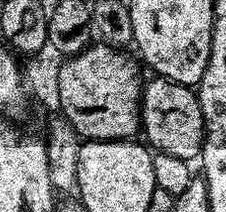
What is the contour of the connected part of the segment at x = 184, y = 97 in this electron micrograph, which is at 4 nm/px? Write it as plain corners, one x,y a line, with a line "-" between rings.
156,76
151,80
143,83
140,96
140,124
147,145
161,154
199,159
200,149
204,147
204,117
197,91
168,78

